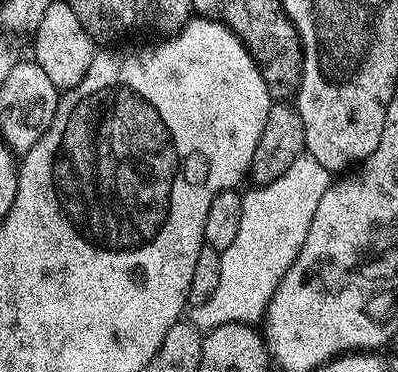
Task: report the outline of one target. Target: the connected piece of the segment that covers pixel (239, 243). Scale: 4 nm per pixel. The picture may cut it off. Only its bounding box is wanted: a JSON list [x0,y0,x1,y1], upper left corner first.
[190,156,330,332]

